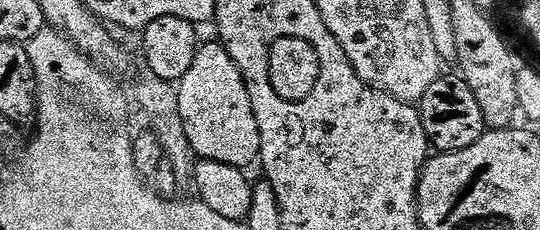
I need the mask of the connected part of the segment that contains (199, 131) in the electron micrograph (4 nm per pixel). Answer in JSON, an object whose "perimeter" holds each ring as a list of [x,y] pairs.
{"perimeter":[[[221,43],[203,44],[188,75],[177,82],[180,116],[184,132],[195,158],[216,163],[228,163],[243,171],[260,157],[260,127],[256,127],[256,115],[252,111],[252,99],[248,99],[248,87],[240,67],[232,63],[232,55]]]}

